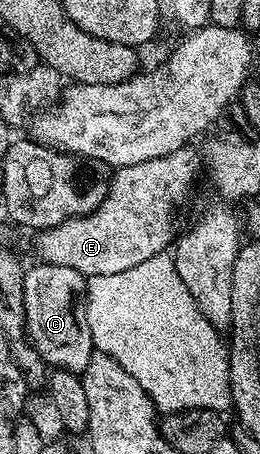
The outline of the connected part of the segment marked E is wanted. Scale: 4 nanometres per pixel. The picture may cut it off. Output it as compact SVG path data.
M184 146L161 158L153 158L149 162L137 162L137 166L125 166L114 173L111 185L105 188L103 200L86 216L71 216L52 228L42 229L35 240L35 252L45 264L69 266L69 270L77 270L85 277L95 275L118 274L130 270L153 258L159 253L166 253L172 247L175 232L175 216L171 211L178 200L187 196L191 183L195 180L195 171L199 164L195 161L194 147Z

